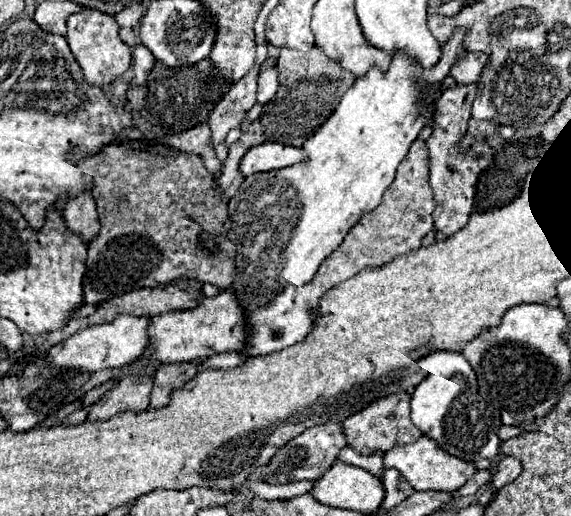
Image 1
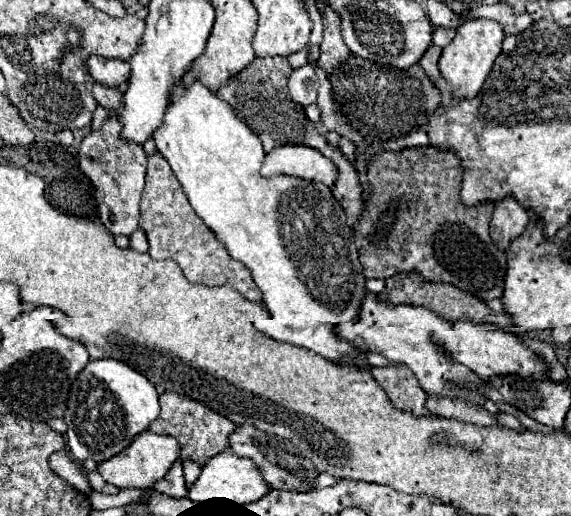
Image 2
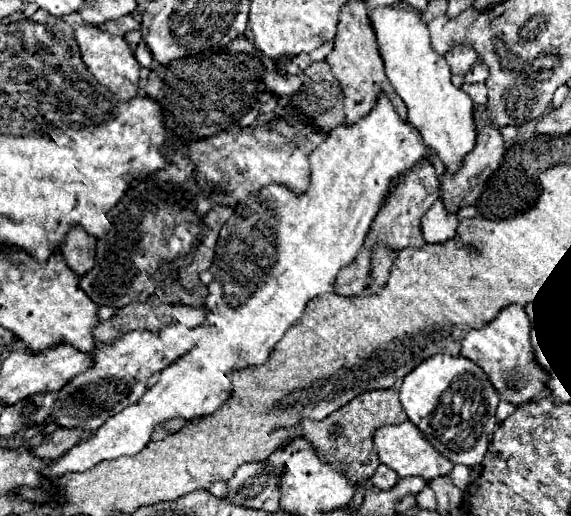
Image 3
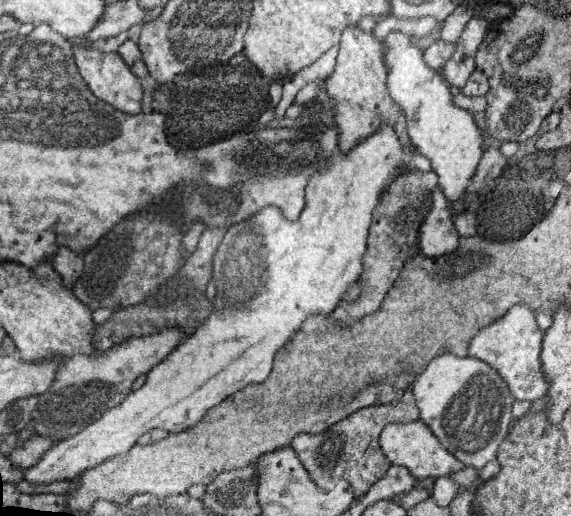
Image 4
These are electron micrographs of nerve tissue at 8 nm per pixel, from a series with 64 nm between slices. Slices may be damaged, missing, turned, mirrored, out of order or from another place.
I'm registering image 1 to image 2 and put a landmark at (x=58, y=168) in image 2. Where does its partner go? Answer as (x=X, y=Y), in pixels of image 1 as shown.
(x=513, y=164)

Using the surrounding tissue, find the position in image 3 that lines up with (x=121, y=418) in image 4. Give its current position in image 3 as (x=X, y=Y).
(x=133, y=417)

